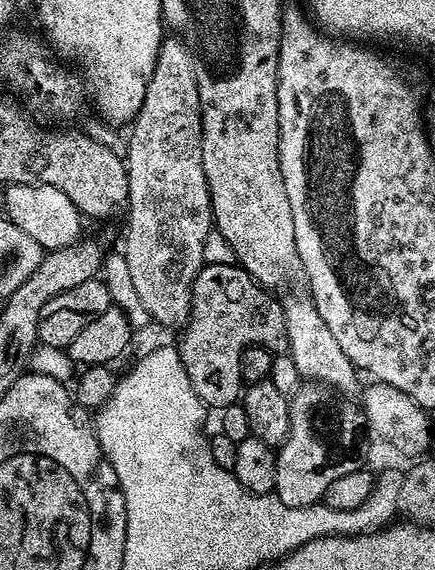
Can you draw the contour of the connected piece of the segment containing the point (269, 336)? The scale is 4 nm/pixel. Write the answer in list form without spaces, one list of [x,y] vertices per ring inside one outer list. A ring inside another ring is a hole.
[[[212,262],[202,266],[193,281],[193,303],[189,309],[189,318],[180,331],[179,349],[183,368],[187,368],[187,380],[191,380],[191,388],[195,388],[195,396],[199,396],[206,407],[224,408],[234,405],[243,394],[243,383],[239,376],[239,356],[242,352],[249,346],[261,346],[270,352],[281,352],[288,347],[289,341],[284,305],[280,301],[276,302],[274,295],[240,266]]]

